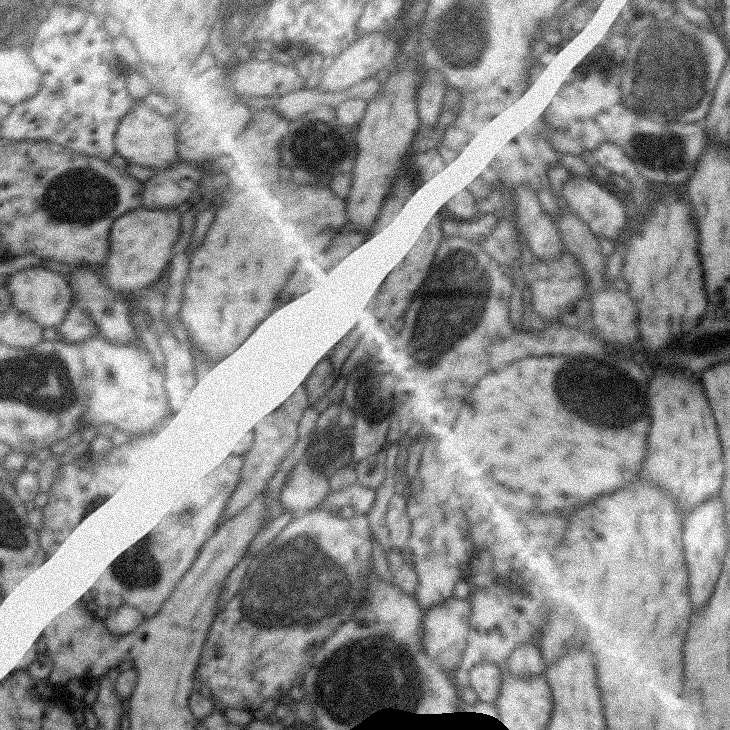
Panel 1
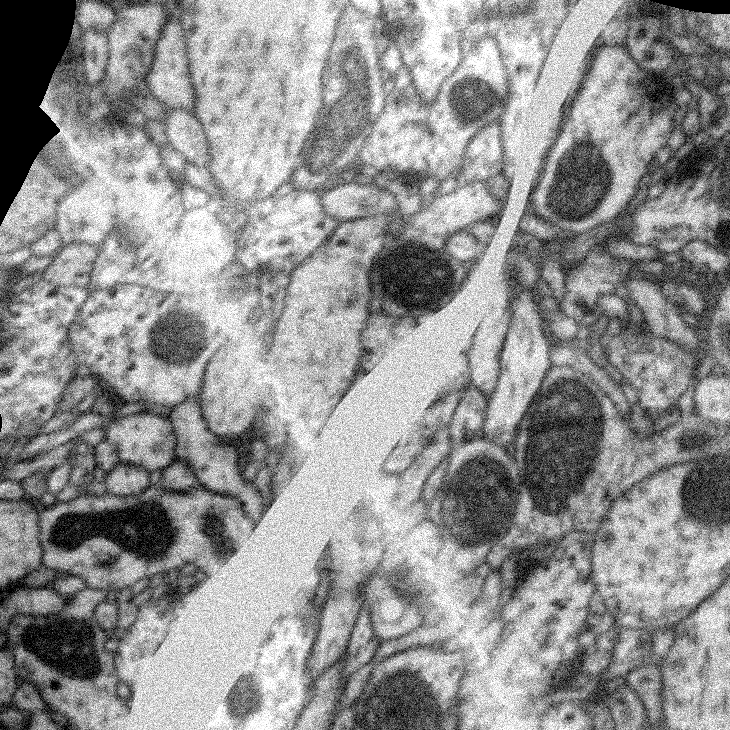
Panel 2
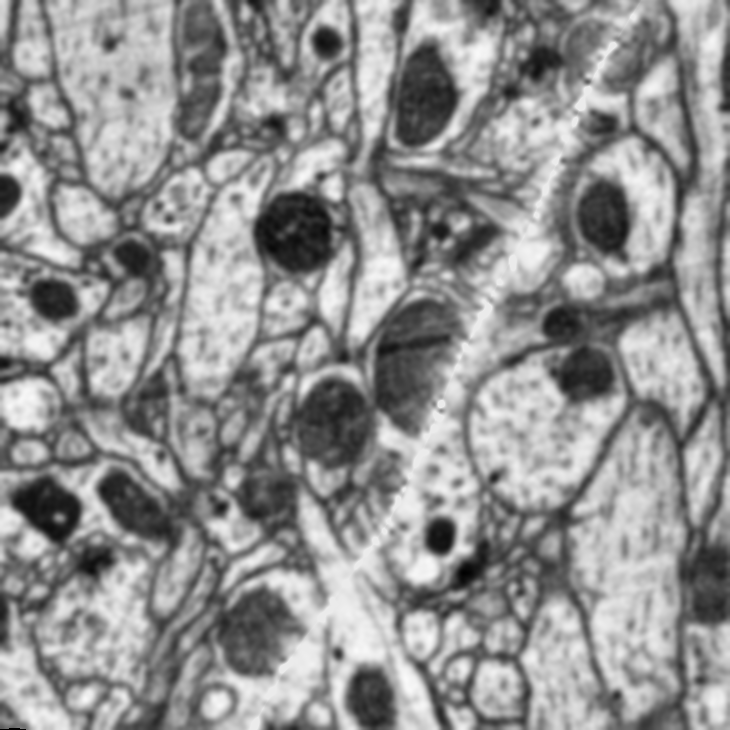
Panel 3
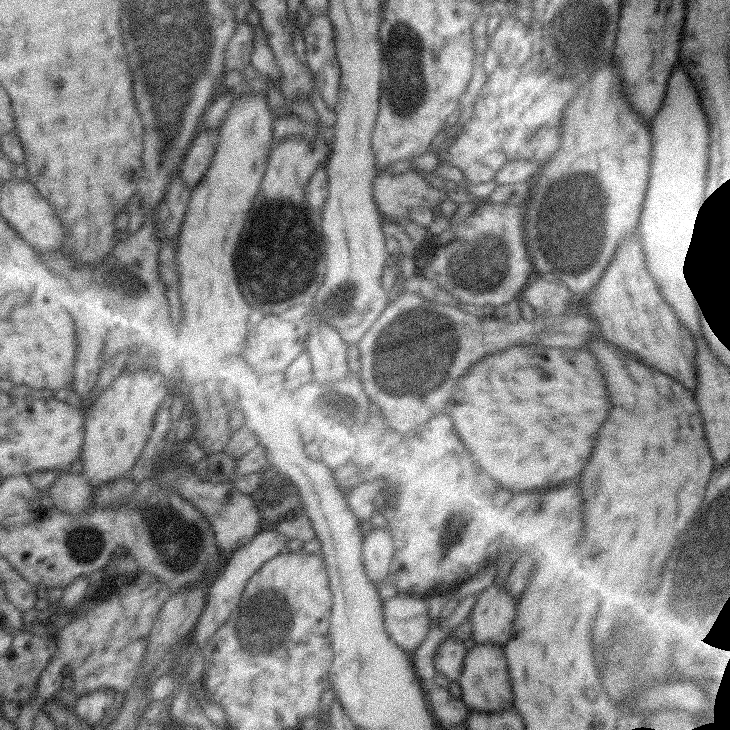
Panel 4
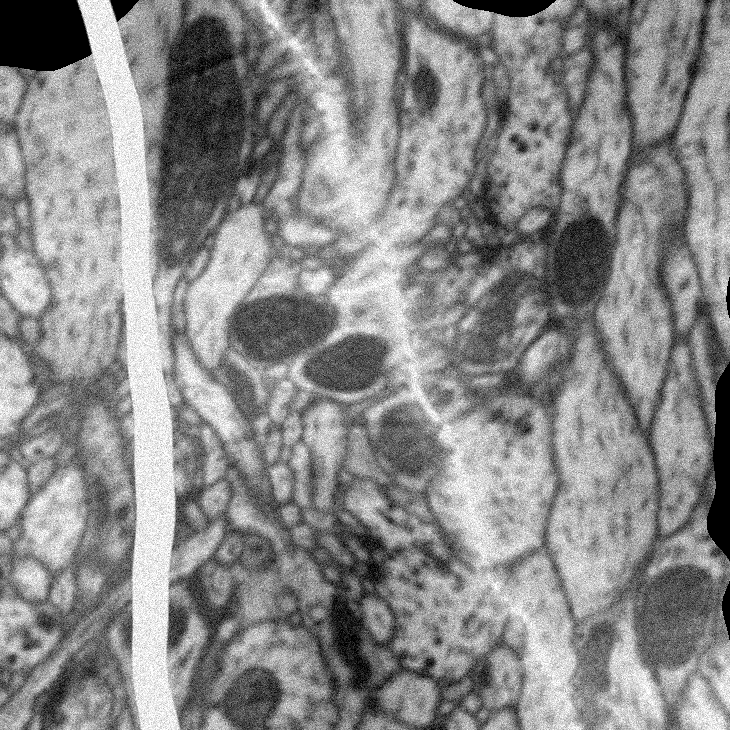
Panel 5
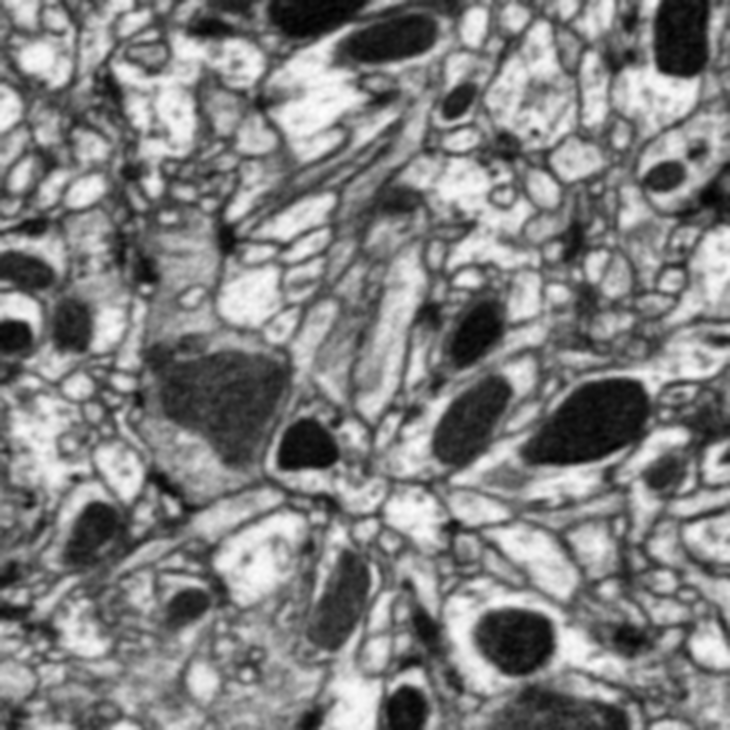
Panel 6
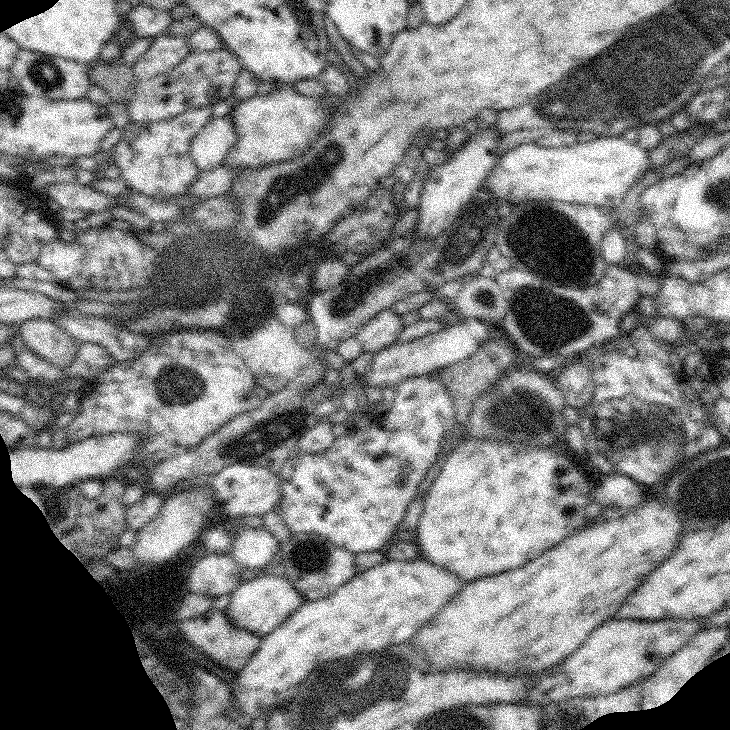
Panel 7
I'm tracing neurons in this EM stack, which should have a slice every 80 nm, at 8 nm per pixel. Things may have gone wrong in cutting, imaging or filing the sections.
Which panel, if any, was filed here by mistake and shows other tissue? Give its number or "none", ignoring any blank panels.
6

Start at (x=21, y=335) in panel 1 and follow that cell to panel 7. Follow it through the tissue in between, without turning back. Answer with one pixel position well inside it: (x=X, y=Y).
(x=210, y=147)

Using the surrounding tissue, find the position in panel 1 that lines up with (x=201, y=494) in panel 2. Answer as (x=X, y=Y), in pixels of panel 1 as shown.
(x=102, y=351)

